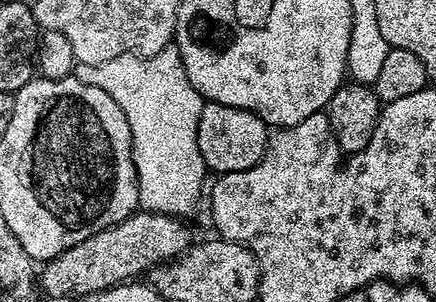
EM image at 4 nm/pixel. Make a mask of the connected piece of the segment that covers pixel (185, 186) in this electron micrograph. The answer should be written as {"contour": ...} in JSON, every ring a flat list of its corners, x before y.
{"contour":[[172,43,152,57,135,57,132,53,126,53,100,65,76,64,73,76,81,83,101,87,101,91,105,91,105,95,109,95,109,99,113,99,121,111,125,111,125,119,129,119,131,150,139,184,139,209,180,219,190,218,199,207,204,193,203,179,209,173,201,159,201,151,197,151,197,119,201,119,205,99,193,87,193,83,189,83,178,47]]}

